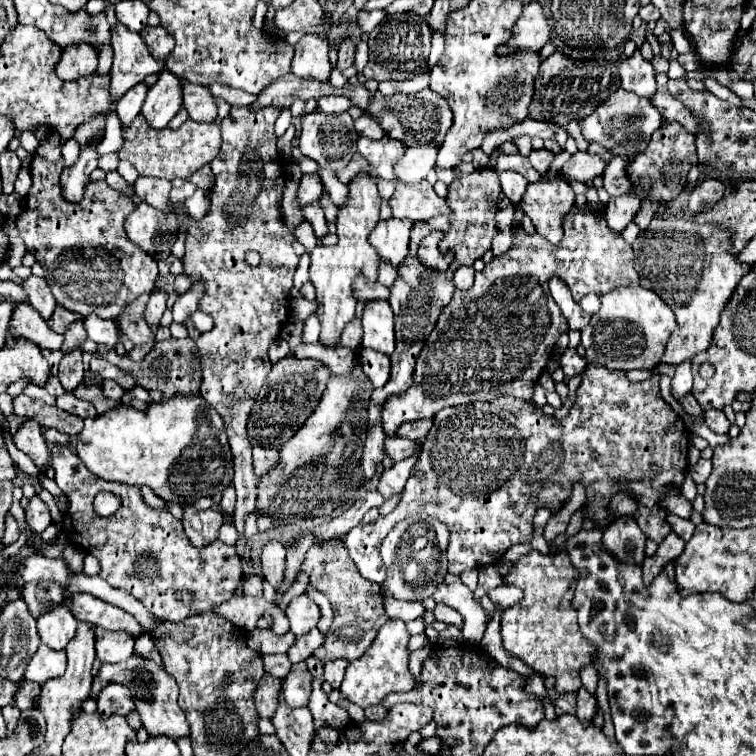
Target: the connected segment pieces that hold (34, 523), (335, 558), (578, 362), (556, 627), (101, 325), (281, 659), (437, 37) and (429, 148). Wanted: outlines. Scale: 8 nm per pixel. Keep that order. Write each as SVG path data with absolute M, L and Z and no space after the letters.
M39 496L29 498L25 514L27 514L27 524L33 532L43 532L51 524L51 512L47 510L45 502Z
M319 542L317 546L313 546L305 556L303 572L309 574L311 584L329 598L331 608L335 612L333 624L325 634L325 642L321 644L321 650L313 652L313 658L323 664L337 658L355 660L363 656L363 652L377 636L379 628L389 620L383 610L383 596L379 592L379 586L371 584L359 574L341 542Z
M567 348L567 350L561 354L559 364L561 364L561 370L565 372L567 378L573 378L575 374L581 374L581 372L585 370L585 366L587 366L585 358L581 358L581 356L577 354L577 350L571 350L571 348Z
M531 550L529 554L521 556L509 570L507 576L503 576L505 586L517 586L523 590L523 598L519 604L505 608L503 612L503 628L501 628L501 636L503 636L503 648L519 658L521 662L525 662L529 668L533 668L539 676L543 678L555 678L555 690L559 694L571 694L577 692L581 688L581 678L579 678L579 670L587 664L591 664L591 652L593 646L587 644L587 640L581 636L579 626L577 626L577 612L573 612L571 608L571 598L573 598L573 590L575 590L575 582L577 580L577 572L573 570L569 556L565 552L559 554L541 554L537 550Z
M87 316L85 318L85 330L87 330L87 336L97 342L97 344L103 344L103 346L109 346L109 348L115 348L117 344L117 326L115 326L115 320L103 320L103 318L97 318L97 316Z
M269 654L269 656L263 656L261 660L263 660L265 674L275 676L275 678L285 678L289 668L291 668L291 662L287 660L287 654Z
M434 32L432 35L432 45L427 64L429 64L429 70L437 64L440 60L441 54L444 52L445 40L444 36L439 32Z
M423 144L423 146L409 146L397 162L395 174L405 184L415 184L427 176L437 160L437 144Z

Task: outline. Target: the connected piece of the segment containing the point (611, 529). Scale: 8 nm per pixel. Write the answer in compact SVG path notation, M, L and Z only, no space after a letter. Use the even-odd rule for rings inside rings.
M631 514L621 516L603 530L603 546L625 562L643 562L645 540L647 536L641 532Z

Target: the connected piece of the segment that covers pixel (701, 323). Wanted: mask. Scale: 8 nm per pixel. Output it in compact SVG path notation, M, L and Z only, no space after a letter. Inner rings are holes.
M653 218L649 228L639 232L633 250L641 286L661 296L677 316L677 328L669 336L661 362L679 366L683 360L709 348L721 310L729 302L741 276L749 274L753 266L737 262L733 234L729 234L725 226L695 224L683 218Z

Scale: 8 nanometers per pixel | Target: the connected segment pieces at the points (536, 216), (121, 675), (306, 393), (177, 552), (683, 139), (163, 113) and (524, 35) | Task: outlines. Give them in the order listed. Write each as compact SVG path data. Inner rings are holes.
M533 182L527 186L525 198L517 208L531 218L537 234L547 238L551 244L563 238L563 216L575 204L573 188L567 182Z
M135 654L129 660L121 662L121 664L111 664L109 672L107 672L107 666L103 664L101 670L99 670L99 676L93 680L91 696L97 698L97 692L109 682L121 682L121 684L125 684L131 690L133 700L135 700L135 710L141 716L141 724L145 726L145 730L151 736L165 734L165 736L177 740L179 736L187 736L189 734L189 724L185 720L183 710L177 704L177 698L179 698L177 682L173 678L169 678L169 674L165 674L163 666L157 666L155 662L149 662L145 658L137 658Z
M285 356L279 362L275 362L249 414L247 434L249 434L251 446L279 448L283 442L287 442L319 406L319 400L325 392L325 386L331 374L333 372L325 364L311 358L299 360L293 356Z
M69 448L53 454L51 466L55 468L57 486L69 500L63 534L69 544L93 554L101 562L99 576L107 584L133 594L159 620L169 622L183 622L193 614L205 614L233 596L243 574L235 546L217 540L201 550L193 548L177 518L167 510L149 508L137 486L93 478L81 458ZM101 490L109 490L121 500L121 508L109 518L101 518L93 510L93 498Z
M665 122L661 128L657 128L651 136L651 142L643 154L639 154L633 164L629 166L629 176L633 184L637 186L635 192L641 192L639 196L651 198L653 202L661 202L667 206L673 202L679 192L687 186L687 172L697 164L695 154L695 136L689 134L679 122Z
M165 70L161 78L149 88L147 98L141 108L141 116L153 126L155 130L161 130L169 124L169 120L177 114L181 108L181 80Z
M539 2L523 4L521 18L513 26L513 36L509 40L509 46L541 50L549 38L551 38L551 24L543 4Z

